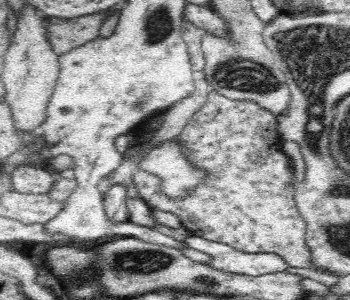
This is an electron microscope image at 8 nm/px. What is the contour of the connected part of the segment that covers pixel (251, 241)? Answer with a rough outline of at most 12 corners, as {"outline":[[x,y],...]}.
{"outline":[[211,91],[178,138],[211,178],[133,182],[193,236],[314,265],[275,115]]}

